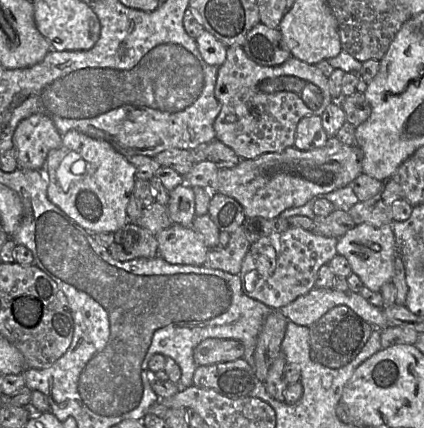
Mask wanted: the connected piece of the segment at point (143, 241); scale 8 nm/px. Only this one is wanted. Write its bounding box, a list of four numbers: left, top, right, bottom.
[107,223,159,262]

